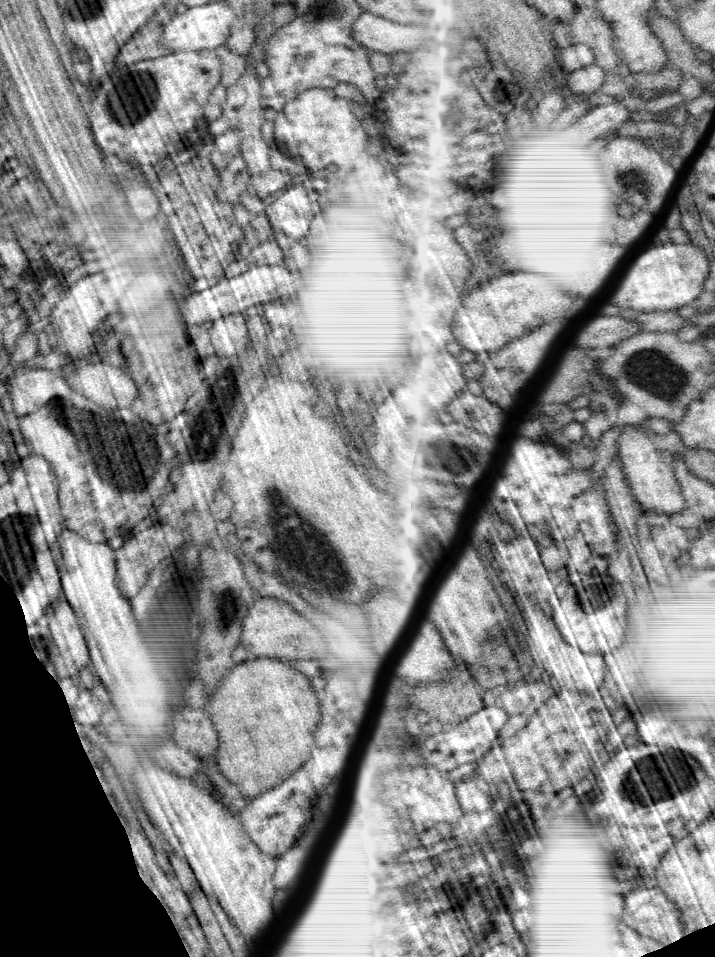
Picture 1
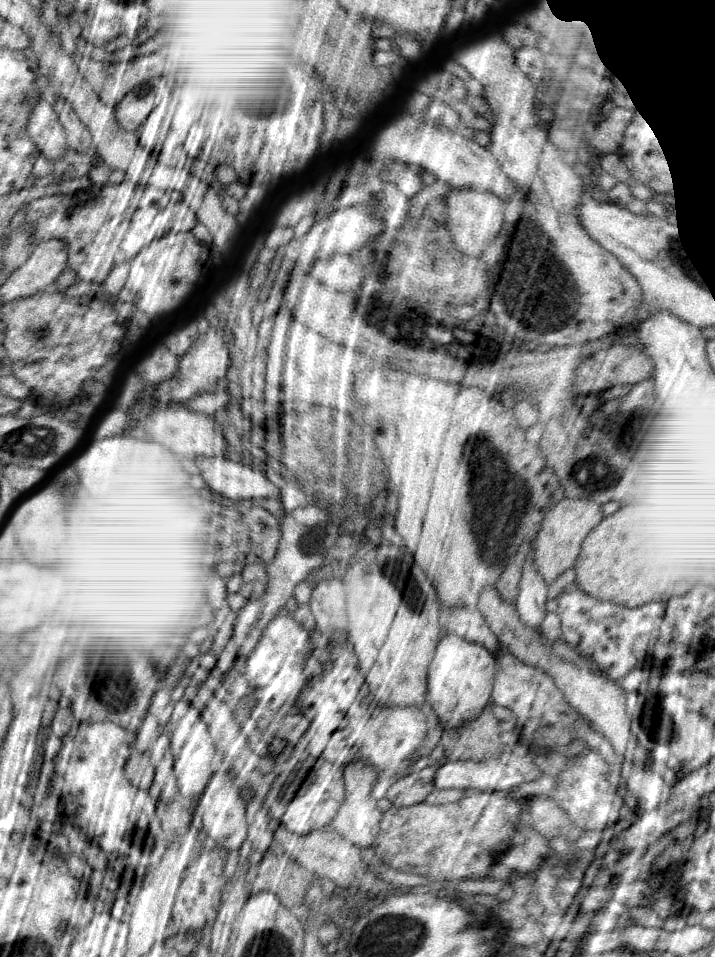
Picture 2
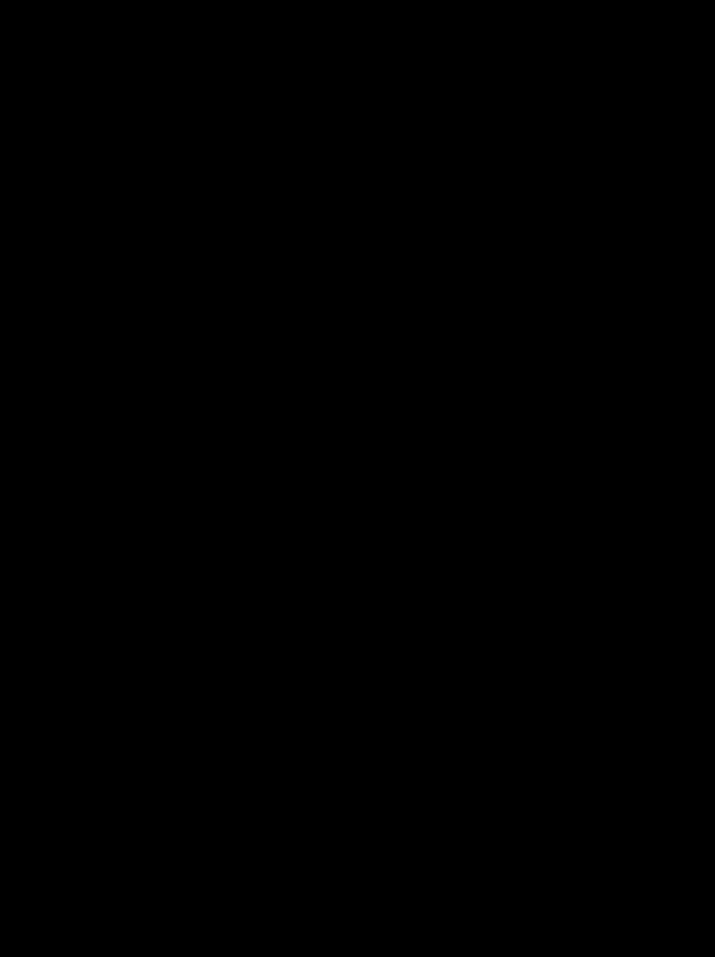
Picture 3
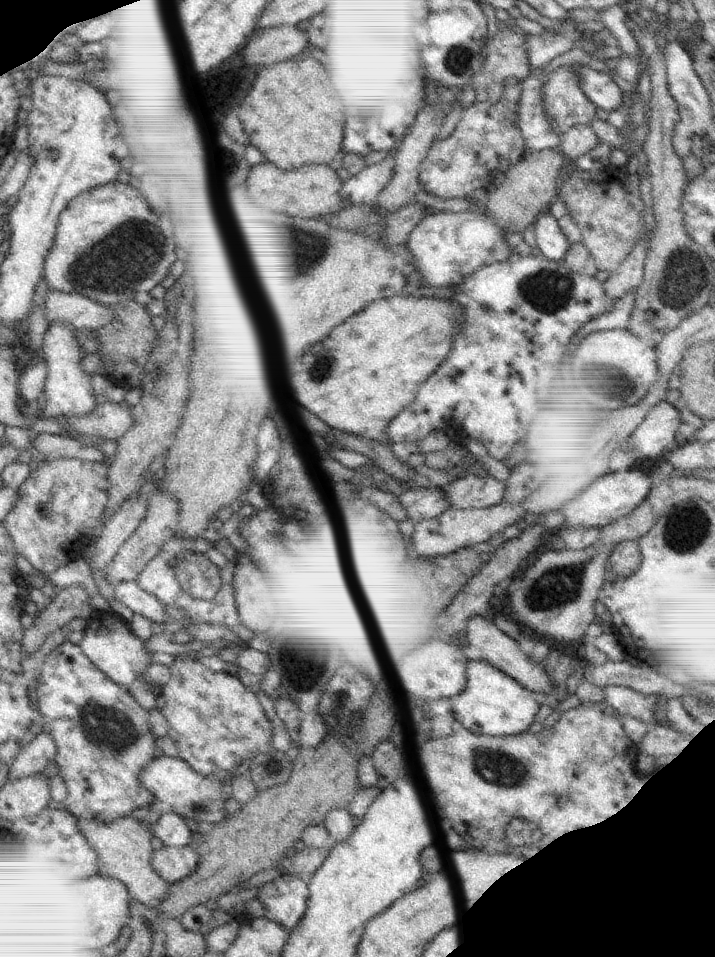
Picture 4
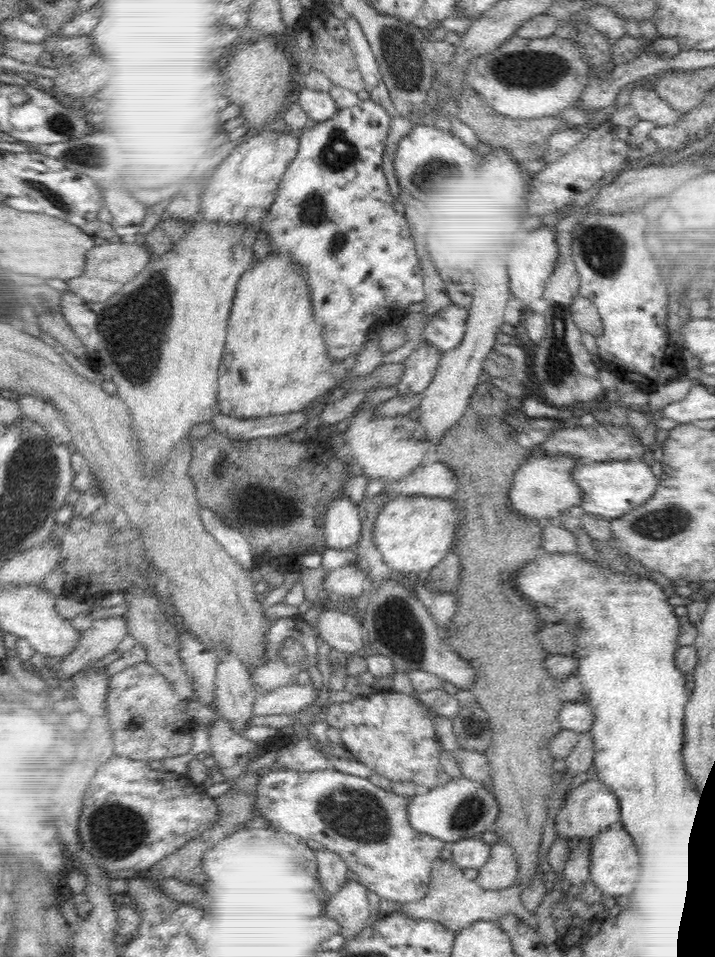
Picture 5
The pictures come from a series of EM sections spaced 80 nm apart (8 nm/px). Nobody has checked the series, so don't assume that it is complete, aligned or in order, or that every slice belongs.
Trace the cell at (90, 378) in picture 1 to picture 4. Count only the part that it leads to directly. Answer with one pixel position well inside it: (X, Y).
(86, 314)

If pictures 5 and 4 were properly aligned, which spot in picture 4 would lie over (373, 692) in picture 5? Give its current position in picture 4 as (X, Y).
(233, 672)

